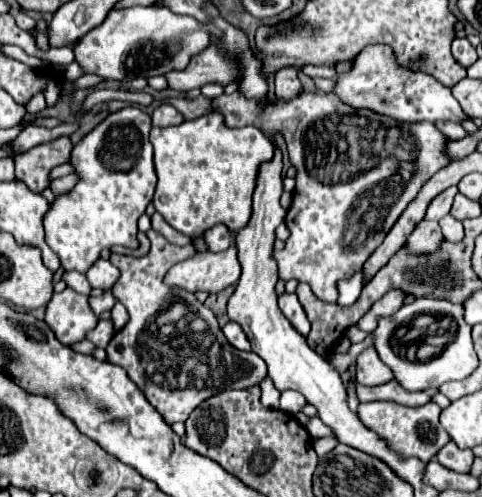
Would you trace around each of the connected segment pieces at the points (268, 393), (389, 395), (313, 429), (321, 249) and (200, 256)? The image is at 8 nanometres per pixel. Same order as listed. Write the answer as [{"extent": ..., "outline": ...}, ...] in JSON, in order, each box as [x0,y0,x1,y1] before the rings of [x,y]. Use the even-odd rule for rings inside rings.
[{"extent":[260,377,280,409],"outline":[[[264,377],[262,379],[262,383],[260,383],[260,387],[262,387],[262,405],[264,407],[274,407],[274,409],[278,409],[276,407],[276,403],[278,403],[278,397],[280,397],[280,391],[274,387],[274,383],[272,383],[272,379],[268,379],[268,377]]]},{"extent":[358,379,438,407],"outline":[[[396,379],[384,383],[384,385],[376,385],[376,387],[364,387],[358,385],[358,399],[360,401],[394,401],[400,405],[408,405],[408,407],[418,407],[424,405],[432,399],[432,395],[436,395],[438,391],[404,391],[404,387],[400,387],[400,383],[396,383]]]},{"extent":[306,417,332,437],"outline":[[[312,417],[308,423],[306,423],[306,429],[312,437],[326,437],[326,435],[332,435],[330,429],[318,419],[318,417]]]},{"extent":[212,91,450,303],"outline":[[[238,91],[232,95],[220,95],[212,99],[212,107],[226,117],[228,127],[246,127],[254,125],[266,135],[282,135],[288,147],[290,163],[298,169],[296,189],[292,205],[286,213],[286,227],[290,237],[286,247],[274,253],[278,265],[278,279],[282,281],[304,281],[316,291],[316,297],[324,303],[338,301],[336,283],[350,279],[358,273],[372,255],[372,251],[384,241],[386,233],[392,229],[396,219],[404,213],[404,207],[416,199],[416,191],[436,173],[440,167],[450,163],[444,155],[446,137],[432,123],[398,123],[392,117],[368,111],[354,109],[346,105],[338,95],[330,93],[300,93],[292,101],[278,99],[274,105],[266,99],[248,99]]]},{"extent":[166,243,240,293],"outline":[[[232,243],[224,253],[196,253],[194,257],[176,263],[168,271],[166,283],[182,287],[192,293],[218,293],[234,285],[238,277],[240,263],[236,257],[236,243]]]}]

